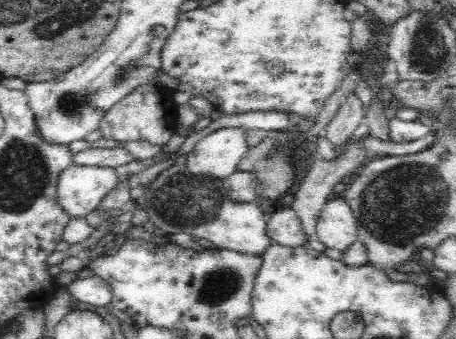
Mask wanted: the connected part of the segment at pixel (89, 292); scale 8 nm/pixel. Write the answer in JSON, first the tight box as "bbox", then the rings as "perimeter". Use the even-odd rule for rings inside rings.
{"bbox":[66,276,112,307],"perimeter":[[[100,276],[76,278],[66,288],[72,296],[76,297],[81,306],[88,303],[89,305],[106,307],[110,301],[110,297],[112,297],[110,285]]]}

